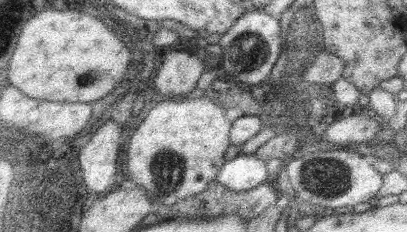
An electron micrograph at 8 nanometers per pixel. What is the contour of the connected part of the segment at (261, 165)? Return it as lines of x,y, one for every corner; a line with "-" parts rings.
238,154
219,167
214,180
231,192
243,192
263,183
267,174
265,163
254,154

